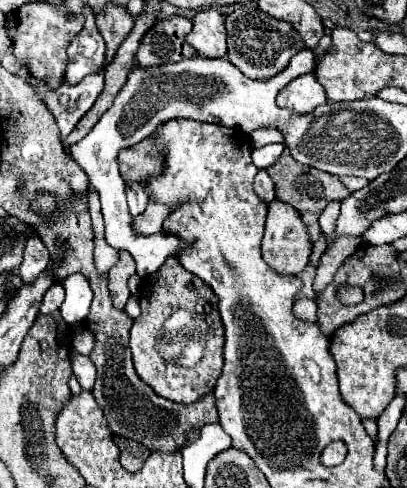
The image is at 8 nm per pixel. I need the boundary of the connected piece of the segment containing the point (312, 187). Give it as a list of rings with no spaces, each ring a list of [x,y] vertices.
[[[284,149],[284,153],[280,155],[280,159],[276,161],[276,165],[268,167],[268,173],[276,185],[276,199],[290,203],[298,209],[302,221],[308,225],[308,235],[310,241],[316,241],[320,237],[320,225],[318,225],[318,217],[324,211],[324,207],[330,201],[344,201],[352,191],[334,175],[328,175],[320,169],[308,167],[308,165],[300,165],[292,159],[292,155],[288,153],[288,149]]]

